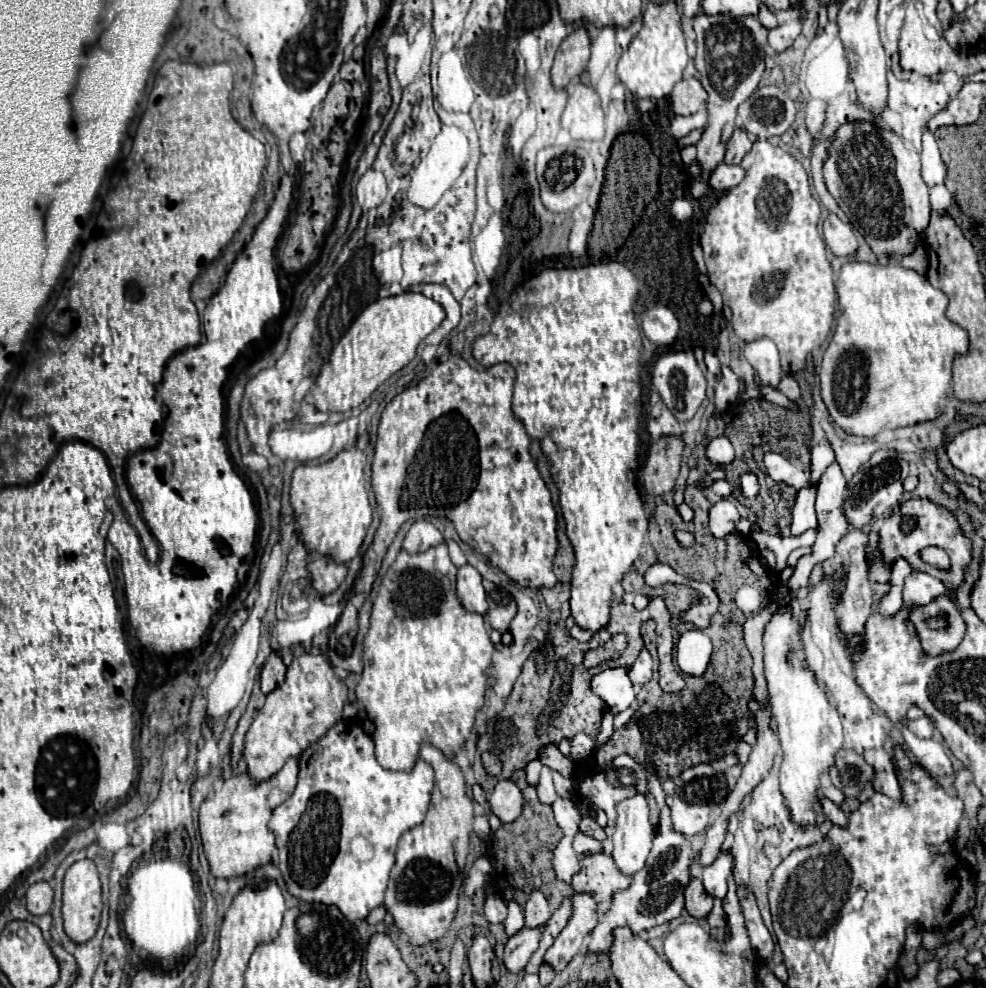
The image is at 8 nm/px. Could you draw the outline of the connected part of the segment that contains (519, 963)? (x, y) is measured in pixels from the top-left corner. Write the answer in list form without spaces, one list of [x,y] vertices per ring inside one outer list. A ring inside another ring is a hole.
[[[524,926],[520,932],[510,936],[506,950],[504,950],[504,964],[510,972],[520,972],[528,964],[530,956],[538,948],[540,942],[540,928]]]

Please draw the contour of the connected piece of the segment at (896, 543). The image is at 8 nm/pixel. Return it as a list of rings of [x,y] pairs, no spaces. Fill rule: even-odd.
[[[908,500],[900,506],[898,512],[884,518],[884,526],[880,528],[880,544],[882,544],[882,558],[888,564],[894,564],[896,558],[906,558],[910,566],[918,572],[928,572],[930,576],[938,576],[946,586],[958,586],[964,580],[964,568],[970,562],[970,544],[964,534],[958,532],[956,518],[944,510],[932,504],[930,500]],[[928,546],[942,548],[950,556],[950,568],[940,570],[936,566],[930,566],[922,560],[920,552]]]

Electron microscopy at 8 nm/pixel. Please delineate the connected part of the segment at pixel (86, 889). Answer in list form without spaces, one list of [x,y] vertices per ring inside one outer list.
[[[88,858],[74,862],[64,876],[64,896],[62,896],[62,918],[68,938],[76,944],[92,940],[100,924],[100,912],[102,912],[102,890],[94,862]]]

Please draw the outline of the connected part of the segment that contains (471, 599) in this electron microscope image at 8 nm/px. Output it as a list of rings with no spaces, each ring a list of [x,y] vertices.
[[[464,564],[458,568],[458,580],[456,580],[456,594],[460,604],[474,614],[484,616],[488,612],[488,602],[486,602],[486,592],[482,586],[482,576],[476,568],[470,564]]]

